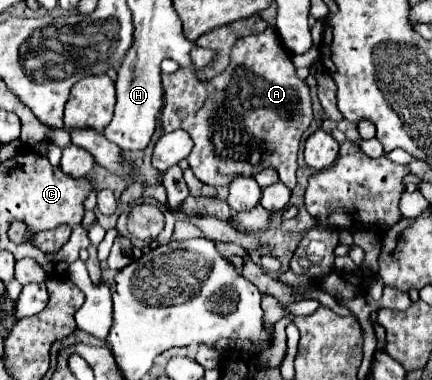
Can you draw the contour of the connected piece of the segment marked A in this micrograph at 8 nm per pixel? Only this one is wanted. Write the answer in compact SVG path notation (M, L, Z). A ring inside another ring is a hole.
M270 27L264 33L242 37L234 43L230 53L230 65L224 73L216 75L212 81L198 81L194 77L196 69L202 69L212 61L212 51L202 47L192 49L192 59L196 65L178 69L174 73L162 73L162 85L166 91L166 113L162 111L162 127L166 131L184 129L194 141L192 153L188 155L190 169L194 175L206 185L228 185L234 177L252 177L260 169L274 167L280 175L280 181L294 189L296 185L296 153L302 139L302 133L312 123L312 101L310 89L304 85L302 79L296 77L296 69L292 65L290 53L280 45L276 31Z

